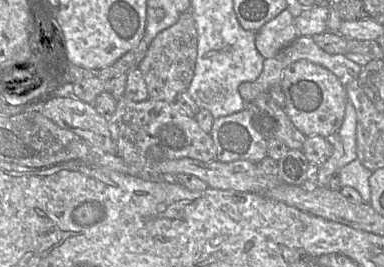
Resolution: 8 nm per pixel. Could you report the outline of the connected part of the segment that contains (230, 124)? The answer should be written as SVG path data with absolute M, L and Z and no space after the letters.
M248 107L216 118L210 134L216 146L216 160L220 162L248 160L257 164L267 156L267 140L254 128Z

